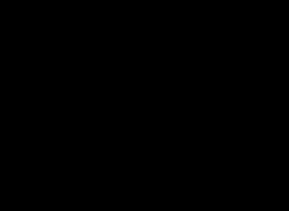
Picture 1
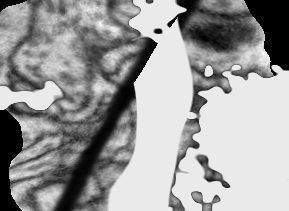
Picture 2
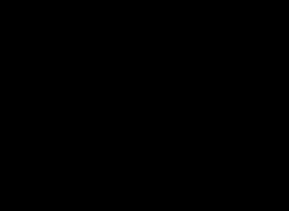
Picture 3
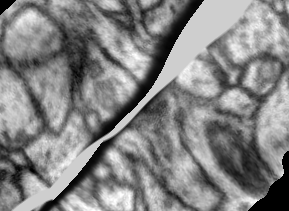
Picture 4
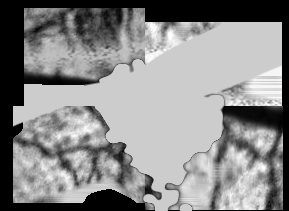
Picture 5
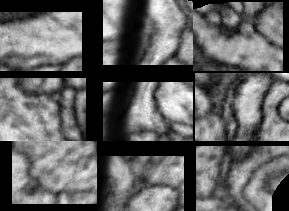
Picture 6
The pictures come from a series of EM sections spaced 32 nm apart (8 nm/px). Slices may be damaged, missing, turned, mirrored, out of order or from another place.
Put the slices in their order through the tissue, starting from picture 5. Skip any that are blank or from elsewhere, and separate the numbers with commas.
5, 4, 2, 6

